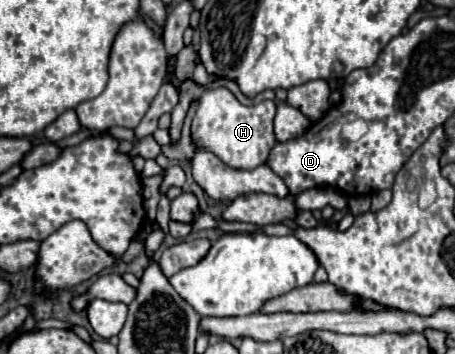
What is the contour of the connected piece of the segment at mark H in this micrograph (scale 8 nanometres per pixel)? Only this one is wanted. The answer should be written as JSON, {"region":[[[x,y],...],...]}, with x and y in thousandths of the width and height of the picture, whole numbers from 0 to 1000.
{"region":[[[484,246],[440,268],[435,314],[422,336],[422,393],[431,410],[475,432],[501,472],[514,477],[563,477],[589,455],[598,415],[607,410],[602,387],[602,285],[571,285],[567,297],[532,297],[510,257]]]}

